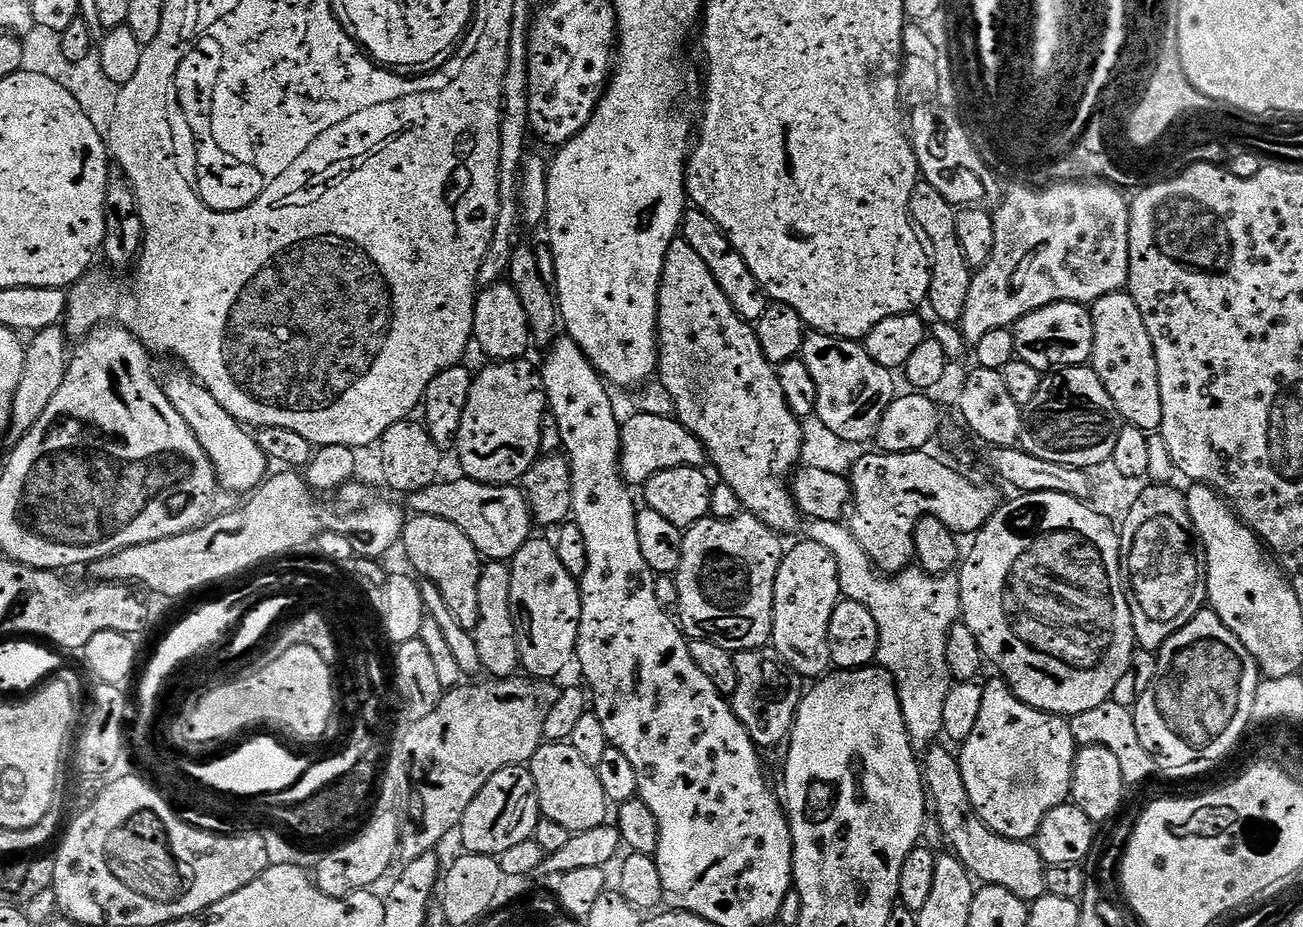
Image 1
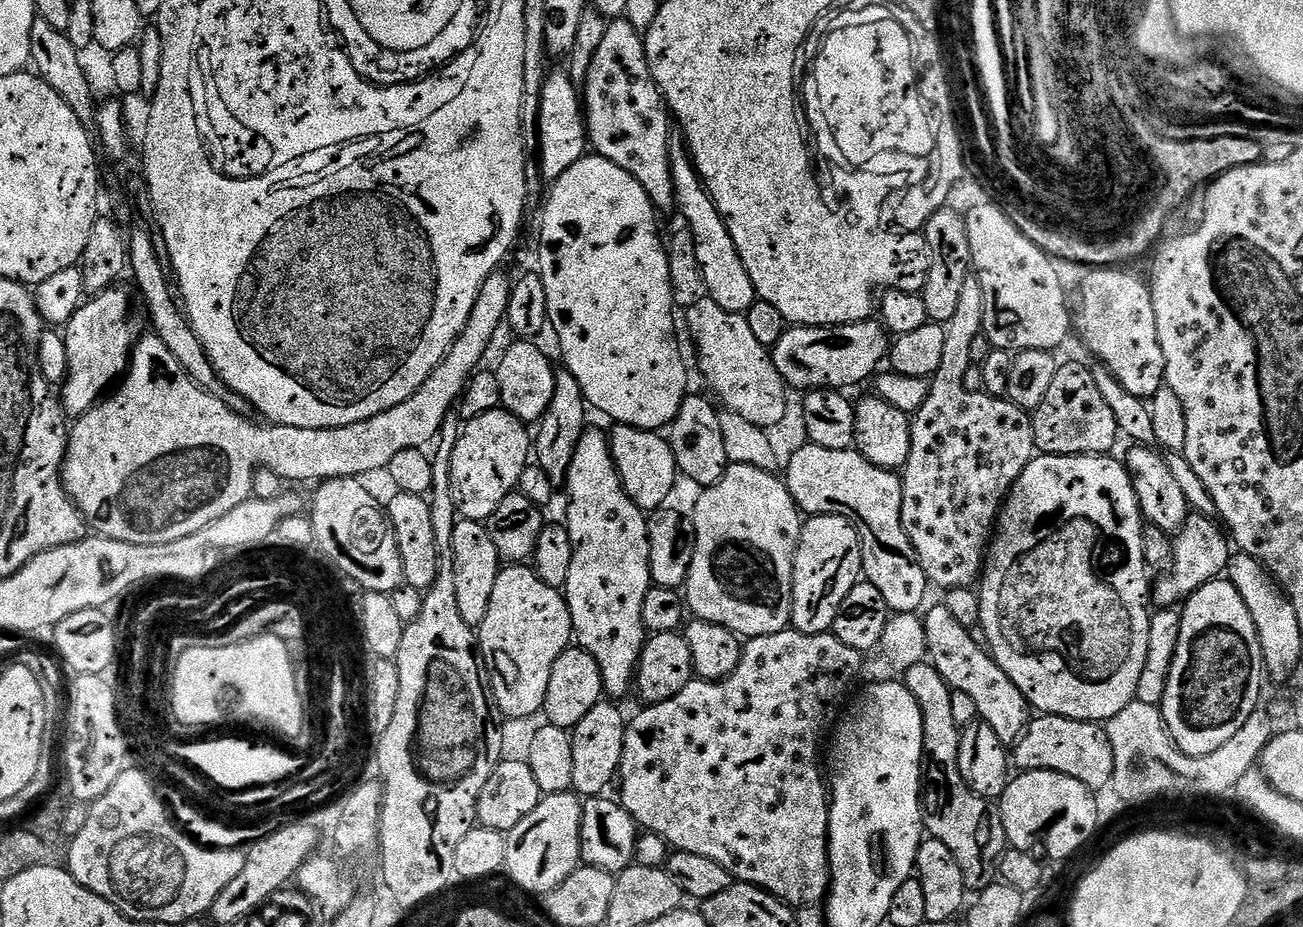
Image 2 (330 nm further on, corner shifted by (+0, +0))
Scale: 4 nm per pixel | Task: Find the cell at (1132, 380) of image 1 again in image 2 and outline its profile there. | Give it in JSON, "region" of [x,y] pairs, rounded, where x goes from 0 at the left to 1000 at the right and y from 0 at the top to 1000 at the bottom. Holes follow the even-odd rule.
{"region":[[[841,287],[835,291],[827,312],[829,325],[824,328],[824,358],[839,380],[840,387],[850,396],[857,412],[870,427],[879,434],[883,433],[890,419],[894,417],[895,386],[892,386],[892,373],[889,369],[889,352],[886,347],[884,312],[860,287]]]}

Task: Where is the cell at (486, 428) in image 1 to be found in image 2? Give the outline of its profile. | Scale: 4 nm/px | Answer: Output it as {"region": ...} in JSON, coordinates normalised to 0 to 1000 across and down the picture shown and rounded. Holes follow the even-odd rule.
{"region":[[[386,439],[358,454],[353,463],[345,498],[345,520],[351,553],[358,561],[374,563],[379,550],[382,550],[382,542],[397,530],[401,507],[404,507],[409,488],[410,470],[406,458]]]}

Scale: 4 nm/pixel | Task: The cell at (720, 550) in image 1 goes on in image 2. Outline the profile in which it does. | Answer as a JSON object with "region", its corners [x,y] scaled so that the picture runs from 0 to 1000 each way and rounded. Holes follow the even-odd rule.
{"region":[[[559,501],[557,511],[548,524],[540,528],[536,537],[536,546],[530,558],[534,573],[534,588],[533,589],[533,606],[530,606],[530,619],[526,631],[526,656],[533,668],[541,669],[546,673],[554,675],[557,680],[565,683],[569,688],[579,686],[590,686],[598,682],[606,681],[608,671],[608,629],[609,628],[609,602],[611,590],[614,584],[616,569],[616,553],[612,548],[609,537],[606,533],[604,521],[598,518],[596,509],[582,507],[582,503],[572,501]]]}

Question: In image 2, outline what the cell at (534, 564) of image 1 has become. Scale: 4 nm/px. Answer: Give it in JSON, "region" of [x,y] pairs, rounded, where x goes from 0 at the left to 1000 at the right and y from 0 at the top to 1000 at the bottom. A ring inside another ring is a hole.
{"region":[[[408,611],[384,612],[379,641],[376,641],[376,658],[367,674],[367,703],[376,735],[377,754],[389,776],[404,775],[417,765],[422,723],[440,690],[439,668],[432,638],[419,632]]]}

